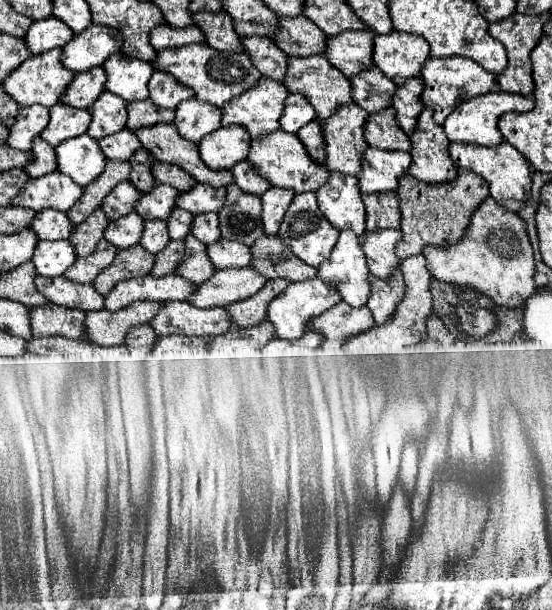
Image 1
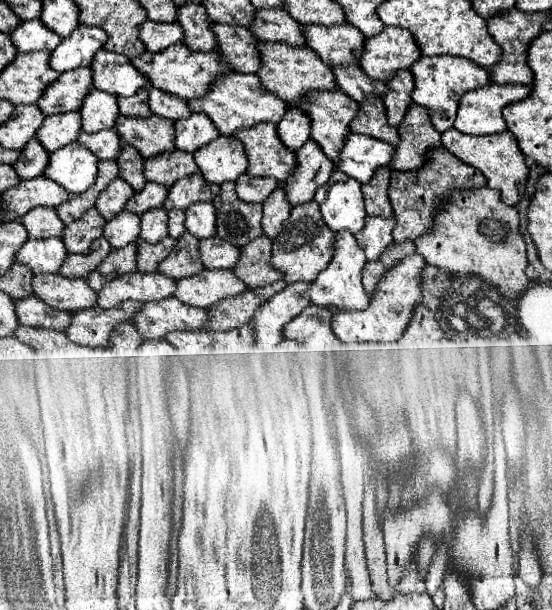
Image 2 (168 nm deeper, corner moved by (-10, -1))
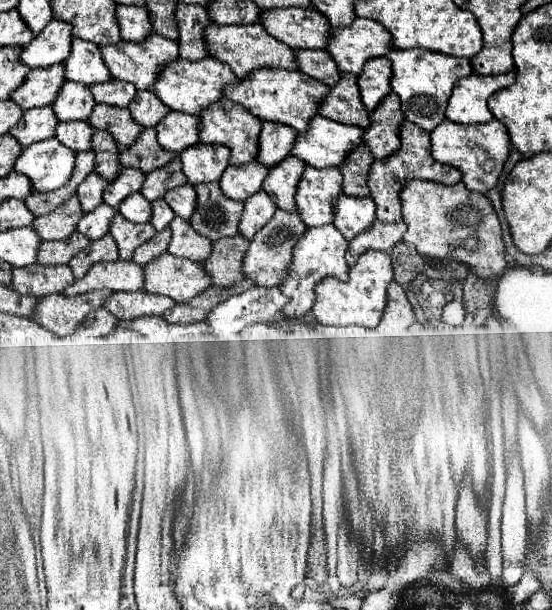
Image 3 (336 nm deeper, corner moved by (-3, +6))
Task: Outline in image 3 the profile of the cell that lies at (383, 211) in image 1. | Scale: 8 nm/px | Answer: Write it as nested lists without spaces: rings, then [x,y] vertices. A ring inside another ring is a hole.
[[[359,145],[349,153],[345,165],[339,167],[343,175],[343,193],[351,197],[369,197],[369,187],[367,187],[367,173],[373,163],[373,155],[365,145]]]

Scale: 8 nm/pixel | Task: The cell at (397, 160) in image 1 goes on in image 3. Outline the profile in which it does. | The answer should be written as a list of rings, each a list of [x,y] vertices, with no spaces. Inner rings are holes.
[[[315,115],[313,121],[309,121],[309,129],[297,133],[289,155],[311,167],[339,167],[349,151],[363,143],[361,135],[363,129],[359,127],[341,125]]]

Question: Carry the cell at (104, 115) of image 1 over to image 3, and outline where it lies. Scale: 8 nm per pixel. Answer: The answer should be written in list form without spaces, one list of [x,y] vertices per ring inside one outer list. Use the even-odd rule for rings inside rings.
[[[67,81],[67,85],[61,87],[61,91],[57,93],[57,99],[53,101],[51,107],[59,121],[75,121],[87,119],[91,109],[95,107],[95,101],[89,87]]]

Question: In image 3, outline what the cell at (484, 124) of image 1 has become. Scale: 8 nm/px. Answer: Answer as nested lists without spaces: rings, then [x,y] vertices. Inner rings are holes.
[[[513,69],[501,75],[471,73],[469,77],[457,81],[457,85],[453,87],[449,105],[445,109],[445,117],[453,123],[485,123],[493,117],[487,107],[489,95],[513,83],[515,83]]]

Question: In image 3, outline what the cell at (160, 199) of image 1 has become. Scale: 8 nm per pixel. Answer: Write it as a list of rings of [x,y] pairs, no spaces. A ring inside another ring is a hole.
[[[121,169],[121,173],[117,175],[117,179],[113,183],[109,183],[109,187],[105,189],[103,201],[107,205],[111,205],[113,209],[117,209],[119,203],[127,195],[131,195],[131,193],[135,193],[135,191],[141,189],[143,181],[145,181],[145,173],[143,171],[139,171],[139,169]]]

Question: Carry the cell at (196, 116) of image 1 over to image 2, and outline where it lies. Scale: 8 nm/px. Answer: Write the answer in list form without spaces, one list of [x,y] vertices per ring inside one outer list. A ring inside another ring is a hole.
[[[194,112],[186,120],[176,120],[174,126],[176,126],[176,148],[184,152],[196,152],[220,136],[220,132],[216,132],[216,126],[208,120],[208,116],[198,112]]]

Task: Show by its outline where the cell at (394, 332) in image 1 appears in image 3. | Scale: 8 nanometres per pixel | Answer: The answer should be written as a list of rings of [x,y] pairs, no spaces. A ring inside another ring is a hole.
[[[369,249],[369,253],[361,253],[357,263],[349,267],[349,279],[343,283],[341,279],[325,277],[315,289],[315,303],[313,315],[321,325],[363,325],[363,327],[377,327],[381,315],[385,311],[385,295],[387,285],[393,281],[393,267],[391,255],[385,251]]]

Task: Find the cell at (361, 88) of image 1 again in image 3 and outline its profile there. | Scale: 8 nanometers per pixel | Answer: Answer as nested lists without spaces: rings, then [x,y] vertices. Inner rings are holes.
[[[297,49],[295,57],[297,57],[299,71],[305,71],[305,75],[309,75],[317,81],[323,81],[325,85],[335,85],[335,81],[341,75],[337,65],[329,57],[329,53],[325,53],[325,49],[321,49],[321,51]]]

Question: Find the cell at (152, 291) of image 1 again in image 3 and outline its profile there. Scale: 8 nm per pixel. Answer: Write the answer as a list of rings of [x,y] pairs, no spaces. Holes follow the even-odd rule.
[[[101,261],[85,273],[85,277],[75,279],[69,289],[63,291],[67,297],[75,297],[93,289],[113,289],[113,291],[141,291],[143,289],[143,267],[133,261]]]

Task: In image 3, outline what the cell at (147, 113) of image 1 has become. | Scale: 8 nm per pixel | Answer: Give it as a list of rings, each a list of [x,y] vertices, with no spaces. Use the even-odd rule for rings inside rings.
[[[109,79],[105,83],[91,85],[89,89],[93,93],[95,103],[105,103],[105,105],[115,105],[115,107],[127,107],[137,93],[133,85],[125,81],[117,81],[117,79]]]

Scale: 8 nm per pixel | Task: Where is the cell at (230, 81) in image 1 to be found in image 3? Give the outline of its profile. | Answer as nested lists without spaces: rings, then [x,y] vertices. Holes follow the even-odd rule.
[[[151,33],[149,37],[145,37],[139,43],[121,41],[117,45],[103,45],[99,49],[101,49],[101,57],[103,57],[103,61],[105,61],[111,77],[127,81],[127,83],[133,83],[137,89],[147,89],[155,81],[157,73],[161,71],[161,65],[167,65],[167,63],[179,59],[177,41],[161,37],[157,33]]]

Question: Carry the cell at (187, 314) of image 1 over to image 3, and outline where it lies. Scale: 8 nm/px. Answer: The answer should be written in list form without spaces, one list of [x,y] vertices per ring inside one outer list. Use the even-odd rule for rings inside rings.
[[[135,291],[135,293],[113,293],[105,299],[105,309],[113,313],[117,319],[129,321],[141,315],[161,315],[167,309],[171,309],[175,303],[169,297],[163,295],[153,295],[145,291]]]

